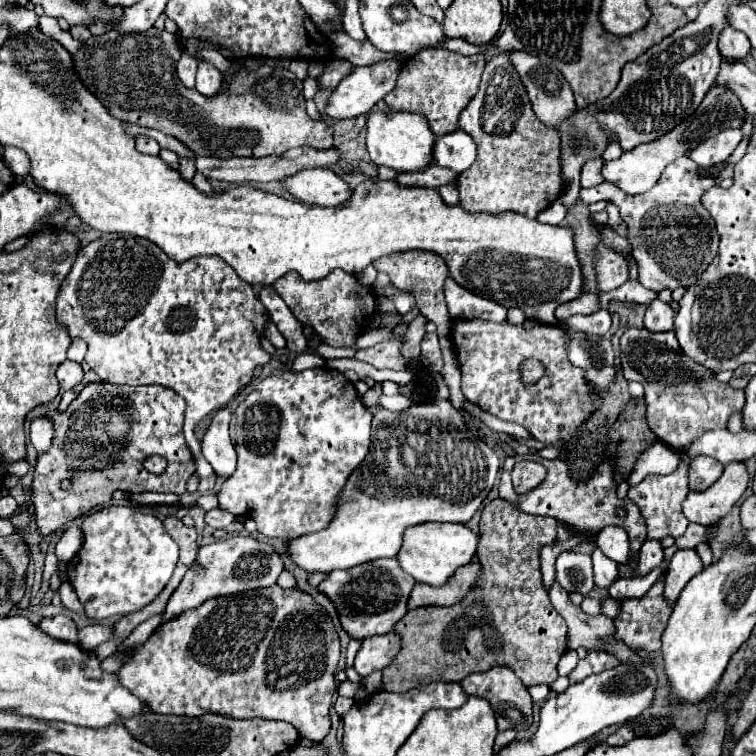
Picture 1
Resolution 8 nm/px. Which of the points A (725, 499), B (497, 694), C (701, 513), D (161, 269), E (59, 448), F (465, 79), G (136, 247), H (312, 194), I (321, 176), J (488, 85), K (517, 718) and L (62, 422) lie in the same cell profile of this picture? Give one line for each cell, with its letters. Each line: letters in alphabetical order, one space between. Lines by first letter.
A C
B K
D G
E L
F
H I
J

